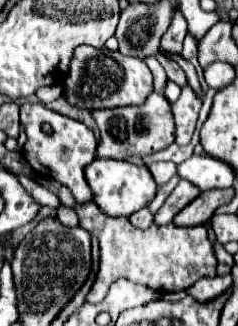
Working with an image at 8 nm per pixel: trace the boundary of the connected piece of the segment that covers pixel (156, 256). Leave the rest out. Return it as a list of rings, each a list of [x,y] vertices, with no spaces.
[[[37,178],[37,182],[49,190],[55,190],[61,202],[77,212],[81,220],[79,226],[85,228],[89,234],[97,236],[99,240],[99,272],[85,298],[87,302],[101,302],[111,282],[117,278],[127,278],[131,282],[143,284],[157,292],[177,292],[193,286],[199,278],[211,276],[215,272],[217,258],[213,254],[205,226],[179,228],[175,224],[165,224],[165,226],[153,224],[147,230],[139,230],[131,226],[127,218],[109,218],[101,214],[101,210],[93,202],[77,204],[73,194],[65,186],[57,184],[55,180]]]

